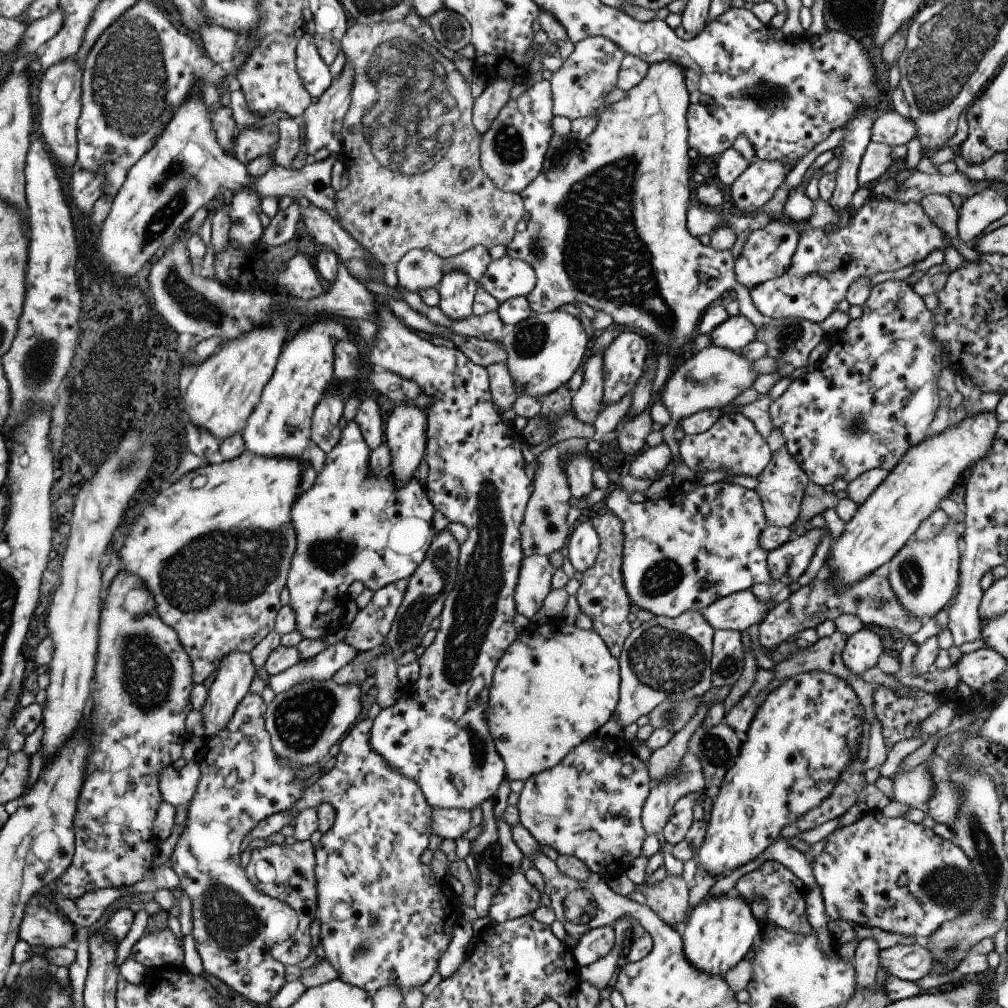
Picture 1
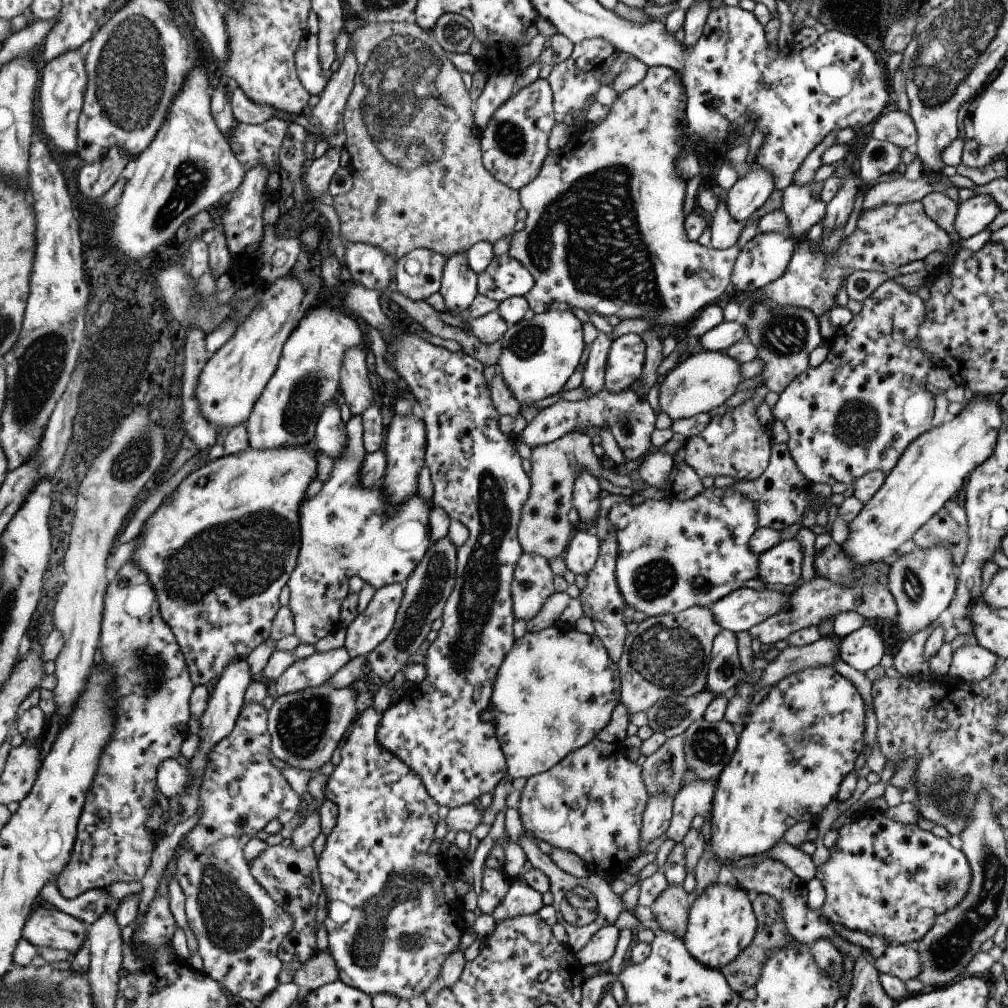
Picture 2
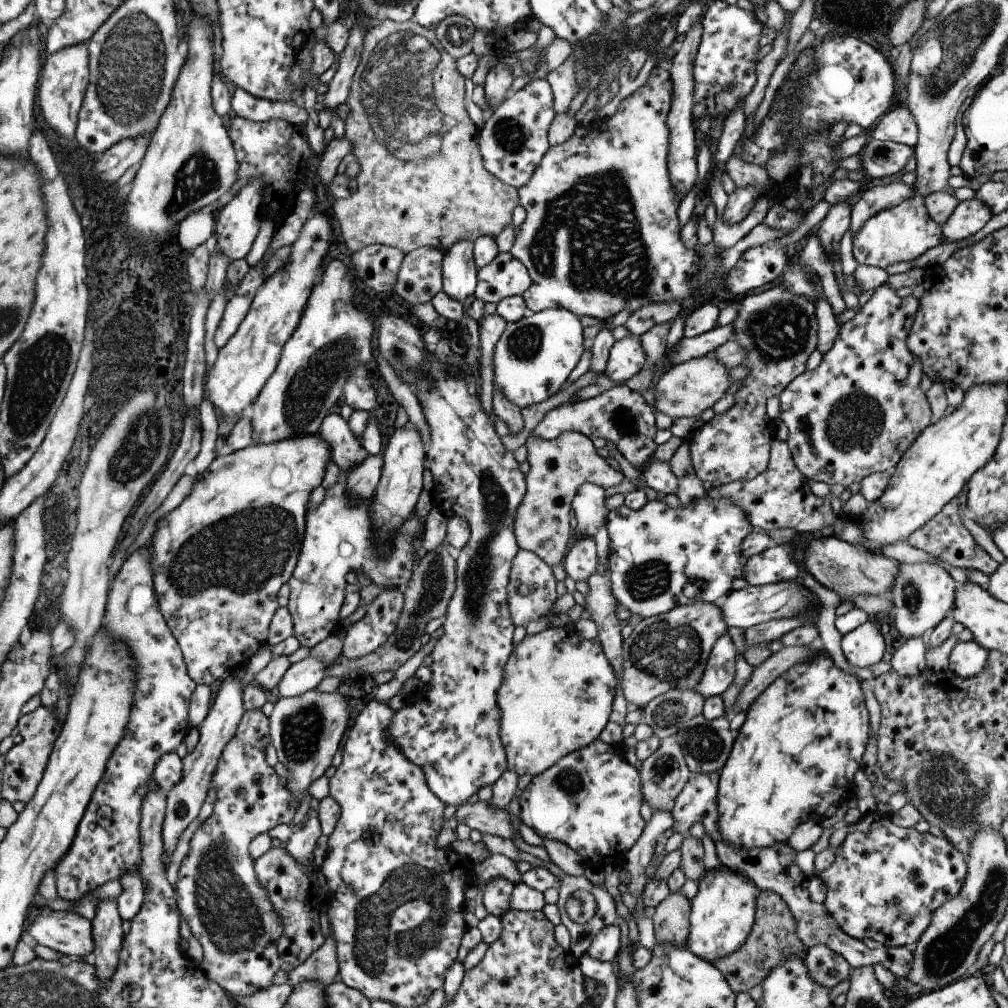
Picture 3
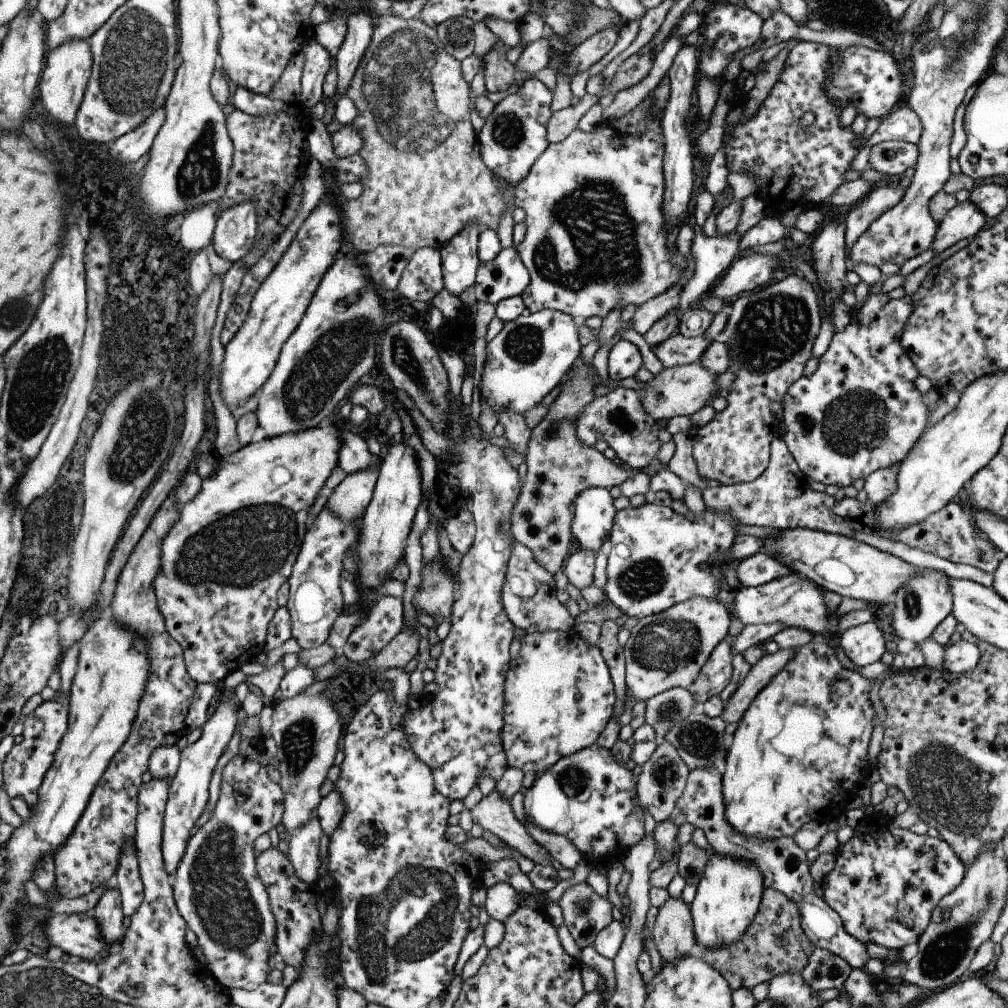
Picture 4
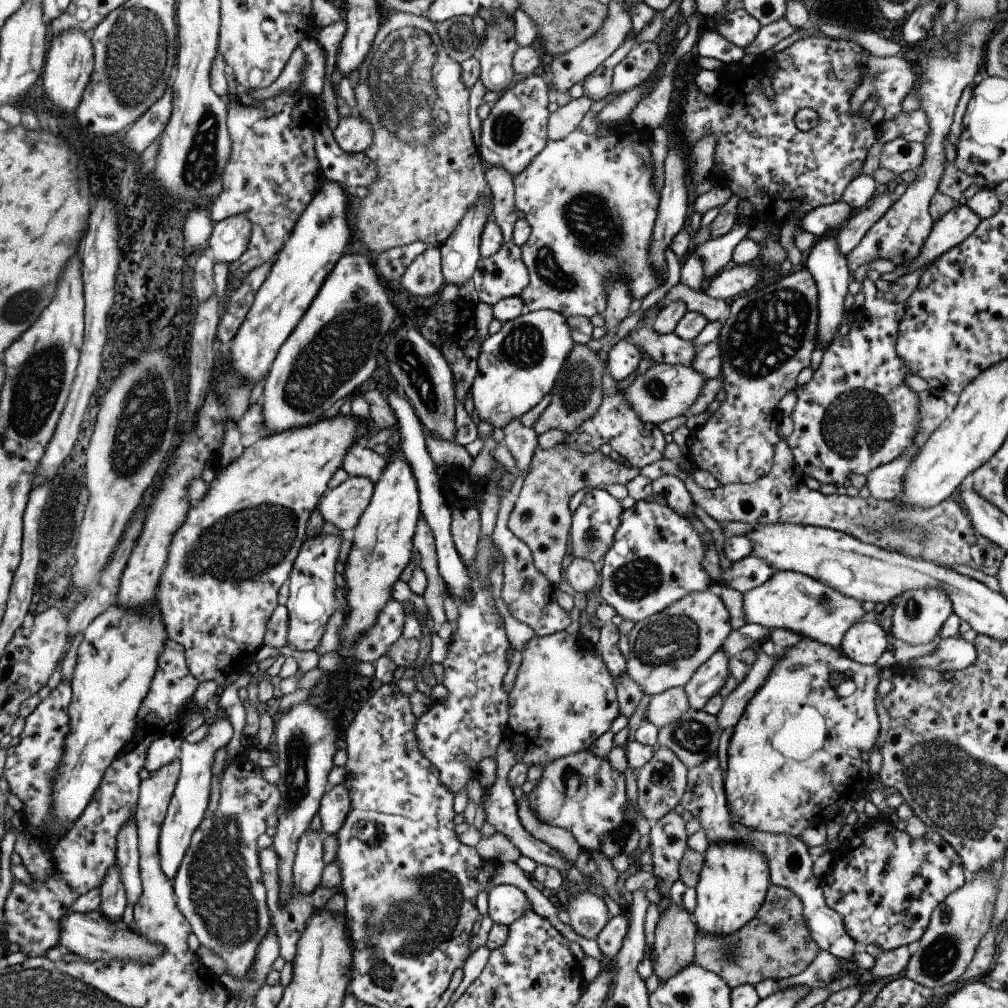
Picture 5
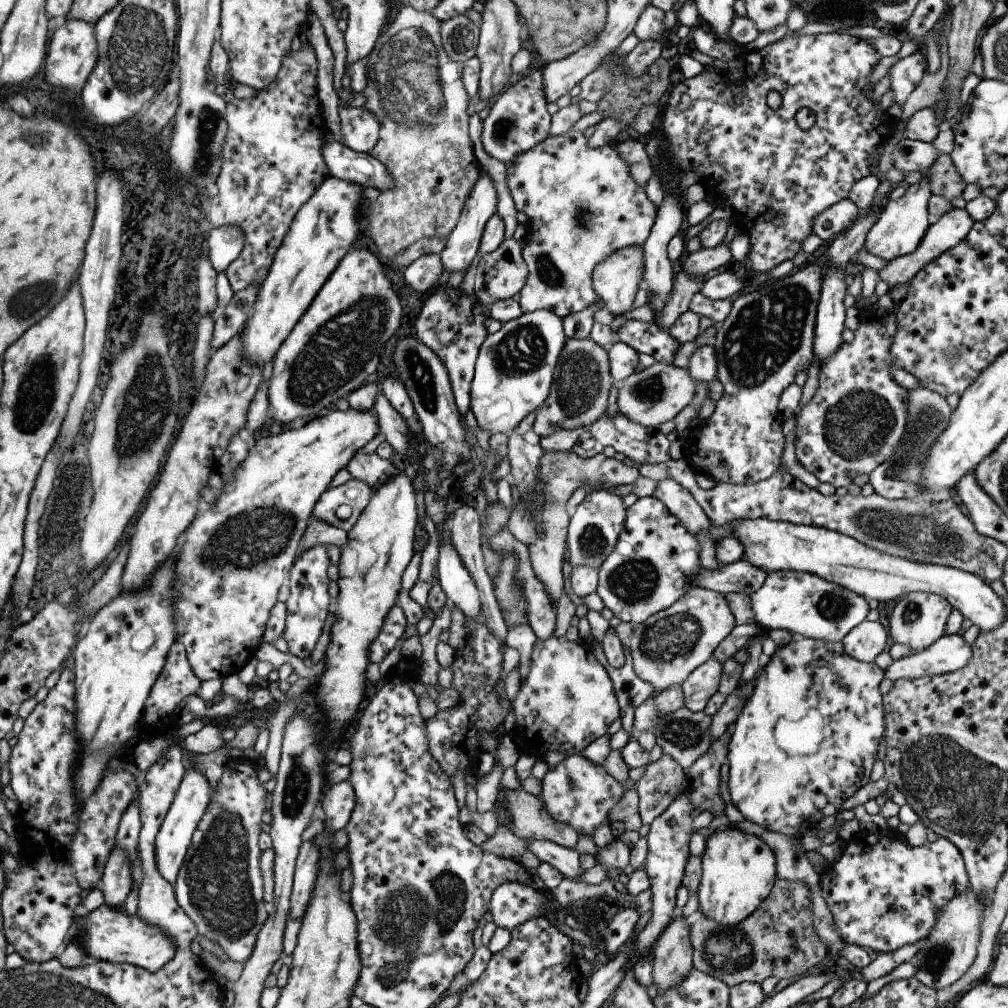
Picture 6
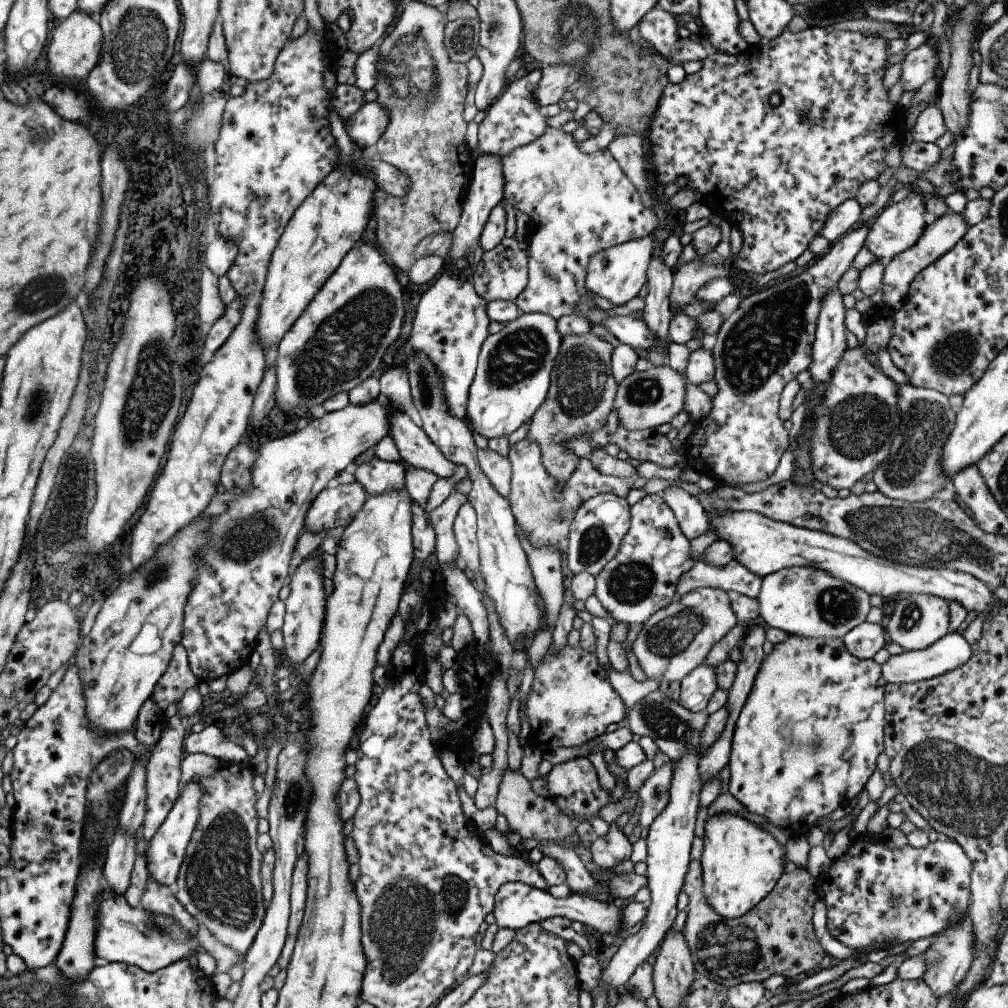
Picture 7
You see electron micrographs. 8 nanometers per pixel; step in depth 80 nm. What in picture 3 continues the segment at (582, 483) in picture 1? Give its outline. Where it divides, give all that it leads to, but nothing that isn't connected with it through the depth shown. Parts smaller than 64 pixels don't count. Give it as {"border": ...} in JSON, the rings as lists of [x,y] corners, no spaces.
{"border":[[[584,482],[571,501],[575,516],[573,533],[579,532],[580,538],[593,538],[593,534],[606,526],[606,516],[609,512],[605,507],[605,489],[599,485]]]}

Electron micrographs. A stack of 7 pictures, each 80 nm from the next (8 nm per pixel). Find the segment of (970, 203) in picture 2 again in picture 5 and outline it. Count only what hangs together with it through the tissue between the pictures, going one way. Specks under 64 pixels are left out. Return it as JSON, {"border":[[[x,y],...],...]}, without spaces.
{"border":[[[957,205],[948,210],[939,220],[936,220],[923,241],[920,251],[911,262],[904,265],[906,272],[910,273],[921,268],[927,262],[935,260],[939,255],[957,246],[967,238],[979,224],[980,218],[973,214],[969,207]]]}

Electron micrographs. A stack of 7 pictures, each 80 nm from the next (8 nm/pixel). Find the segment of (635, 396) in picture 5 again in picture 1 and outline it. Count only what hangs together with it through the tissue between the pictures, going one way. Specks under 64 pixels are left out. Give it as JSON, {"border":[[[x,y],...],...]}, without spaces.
{"border":[[[713,344],[693,353],[667,378],[657,398],[669,413],[668,425],[674,428],[677,422],[691,414],[712,408],[722,409],[729,405],[737,394],[751,388],[753,381],[759,376],[751,368],[751,364],[751,360],[743,358],[737,351],[726,350]]]}

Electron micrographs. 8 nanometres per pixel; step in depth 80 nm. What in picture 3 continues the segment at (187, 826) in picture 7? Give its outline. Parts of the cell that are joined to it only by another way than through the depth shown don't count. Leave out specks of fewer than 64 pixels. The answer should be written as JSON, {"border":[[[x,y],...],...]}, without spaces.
{"border":[[[243,670],[235,672],[235,678],[231,676],[223,678],[219,685],[219,690],[215,694],[215,700],[209,707],[206,716],[199,726],[198,744],[193,750],[187,751],[183,758],[180,758],[182,769],[178,776],[178,781],[168,790],[166,795],[166,807],[161,827],[162,850],[166,856],[165,866],[168,866],[171,852],[181,836],[181,832],[195,820],[199,814],[199,807],[205,794],[210,787],[212,774],[214,773],[219,755],[223,747],[235,734],[237,724],[243,715],[242,691],[239,688],[239,680],[243,674]]]}

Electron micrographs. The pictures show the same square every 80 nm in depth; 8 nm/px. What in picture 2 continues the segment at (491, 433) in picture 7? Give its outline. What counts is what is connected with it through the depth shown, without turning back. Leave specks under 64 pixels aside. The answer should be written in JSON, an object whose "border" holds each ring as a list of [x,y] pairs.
{"border":[[[549,310],[534,314],[531,320],[522,319],[520,322],[507,326],[505,334],[501,336],[501,354],[499,354],[499,360],[495,366],[519,405],[531,404],[531,402],[543,400],[543,398],[563,391],[565,382],[581,360],[583,347],[586,347],[583,342],[581,325],[570,311]]]}

